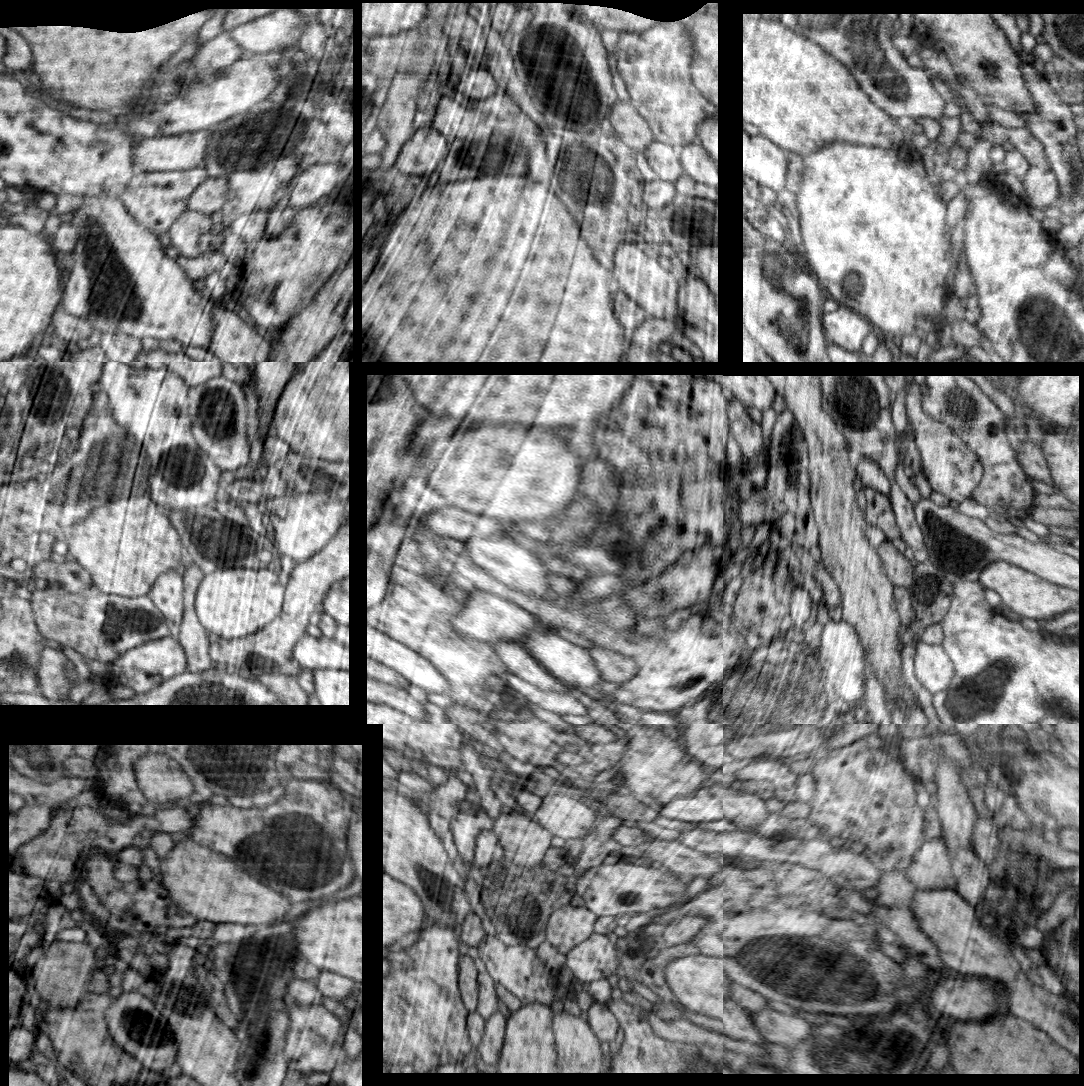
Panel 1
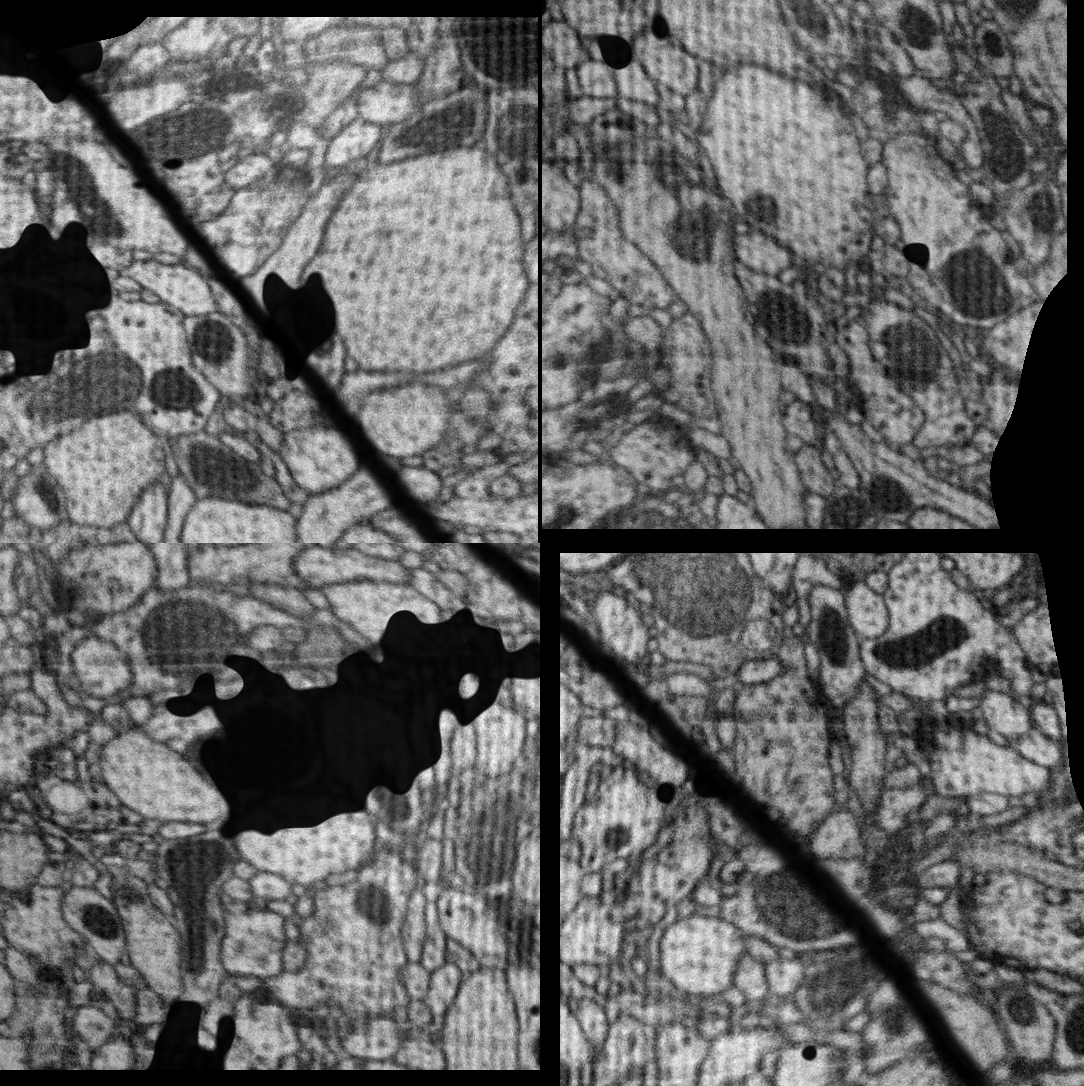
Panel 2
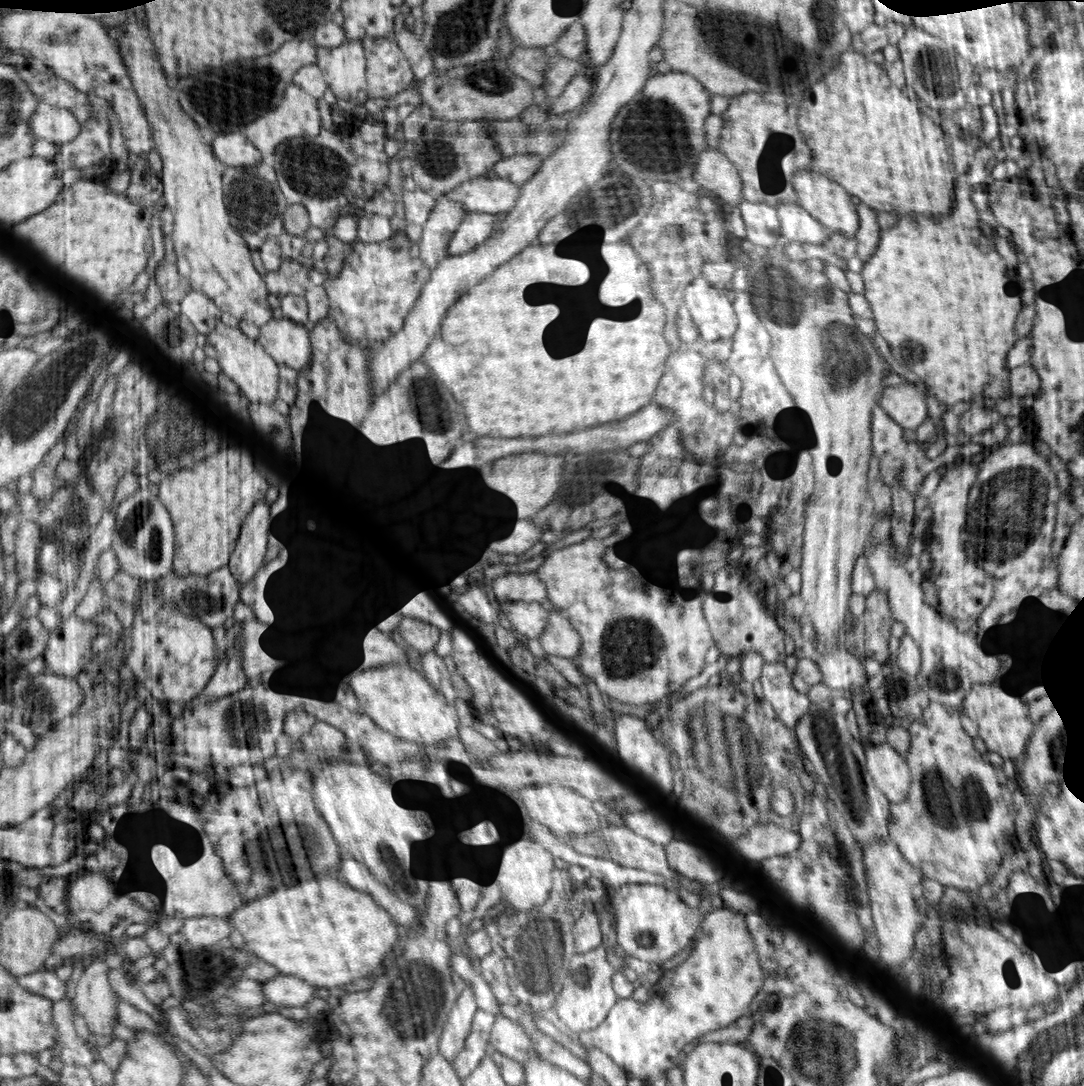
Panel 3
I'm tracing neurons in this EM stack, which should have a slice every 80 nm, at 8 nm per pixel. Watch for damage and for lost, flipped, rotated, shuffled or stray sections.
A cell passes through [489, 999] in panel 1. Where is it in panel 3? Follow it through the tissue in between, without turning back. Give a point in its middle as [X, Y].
[467, 1063]

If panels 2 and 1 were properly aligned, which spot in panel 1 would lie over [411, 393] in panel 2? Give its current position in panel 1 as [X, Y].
[507, 444]

